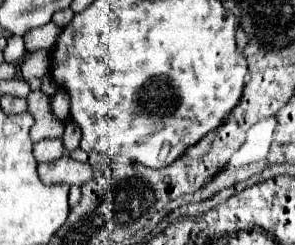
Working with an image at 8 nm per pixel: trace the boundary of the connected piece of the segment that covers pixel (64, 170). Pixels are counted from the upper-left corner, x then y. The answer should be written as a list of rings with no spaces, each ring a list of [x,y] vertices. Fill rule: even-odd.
[[[59,157],[51,163],[39,165],[39,177],[45,185],[75,185],[83,187],[93,181],[93,169],[89,163],[79,163],[69,157]]]

